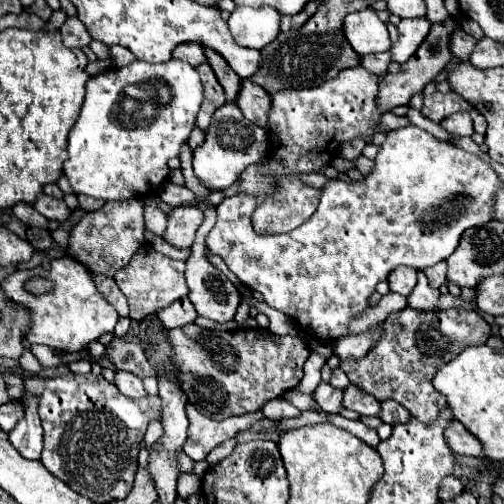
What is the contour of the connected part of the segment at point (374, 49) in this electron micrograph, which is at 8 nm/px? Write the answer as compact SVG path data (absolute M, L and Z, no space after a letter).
M373 9L349 13L345 17L343 31L355 53L359 53L361 57L391 49L387 25L377 17Z

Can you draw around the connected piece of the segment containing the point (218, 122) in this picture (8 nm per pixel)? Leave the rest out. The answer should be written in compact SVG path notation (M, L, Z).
M225 103L219 107L213 115L213 121L209 123L209 129L205 131L205 141L193 151L193 169L197 179L209 183L213 189L223 191L231 187L239 173L249 167L251 163L261 161L267 155L269 149L269 133L267 129L261 129L253 125L251 121L245 121L241 109L235 103Z

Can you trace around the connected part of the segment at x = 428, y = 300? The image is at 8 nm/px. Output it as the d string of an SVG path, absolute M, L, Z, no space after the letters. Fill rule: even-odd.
M423 271L417 273L419 281L413 289L413 293L407 297L409 305L413 305L413 309L423 309L423 311L435 311L437 309L437 299L439 299L439 291L431 289L427 283L427 277Z

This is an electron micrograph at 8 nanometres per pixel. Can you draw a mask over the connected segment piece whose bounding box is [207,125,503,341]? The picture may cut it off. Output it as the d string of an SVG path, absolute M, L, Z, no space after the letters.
M409 125L387 133L375 159L375 169L363 183L333 179L325 185L317 211L303 223L303 227L289 233L257 235L251 223L257 199L237 193L225 197L217 207L217 223L207 235L207 245L211 253L225 261L245 287L259 291L269 307L289 315L305 333L335 341L349 335L349 321L367 309L367 299L375 291L375 285L385 281L395 267L407 265L419 271L445 261L455 251L465 229L485 225L485 217L493 217L493 195L501 185L503 181L497 173L493 173L493 169L477 155L451 143L443 143L431 133Z

